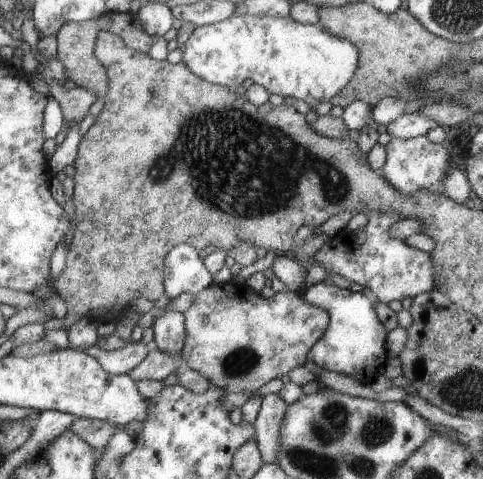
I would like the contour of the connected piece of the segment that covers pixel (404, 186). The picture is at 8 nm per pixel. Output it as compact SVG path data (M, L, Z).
M419 135L407 140L391 139L385 146L385 162L380 168L380 174L390 187L399 194L413 195L420 189L431 191L431 185L439 182L447 170L447 150L441 143L433 143L425 135Z

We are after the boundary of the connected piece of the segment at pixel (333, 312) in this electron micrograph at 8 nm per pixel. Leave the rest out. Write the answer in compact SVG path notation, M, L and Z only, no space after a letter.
M323 280L308 288L303 288L300 297L305 302L328 312L326 329L323 336L307 351L307 362L316 364L322 370L351 376L363 385L369 385L383 372L386 364L381 364L381 362L385 358L385 334L387 332L377 320L373 306L369 304L365 296L349 289L336 288L329 280Z

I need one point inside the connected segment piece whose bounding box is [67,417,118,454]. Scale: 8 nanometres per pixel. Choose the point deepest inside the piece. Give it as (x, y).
(96, 432)

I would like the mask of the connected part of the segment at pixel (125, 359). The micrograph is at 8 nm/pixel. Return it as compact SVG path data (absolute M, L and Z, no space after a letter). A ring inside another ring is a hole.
M132 341L120 349L105 351L98 346L91 345L85 352L95 358L101 368L112 375L128 373L134 366L137 366L145 358L145 355L154 348L153 343Z

